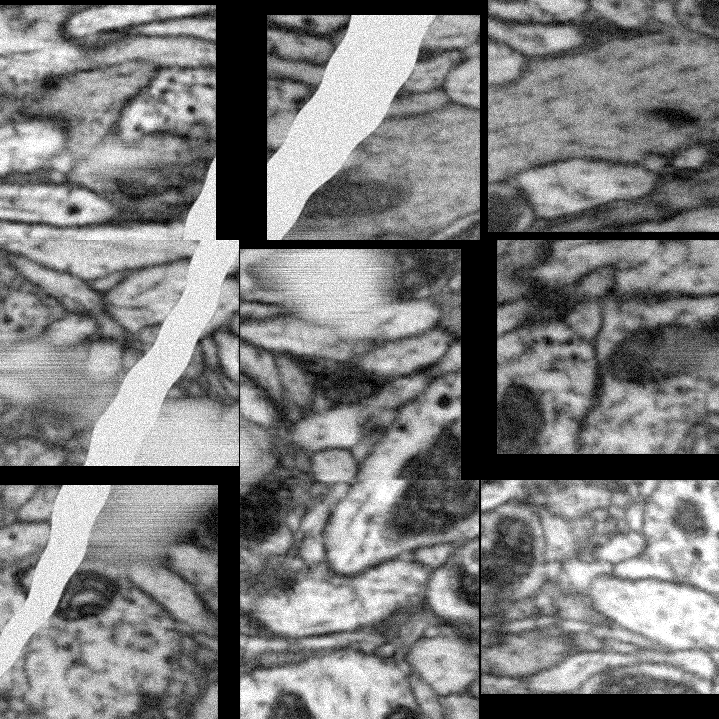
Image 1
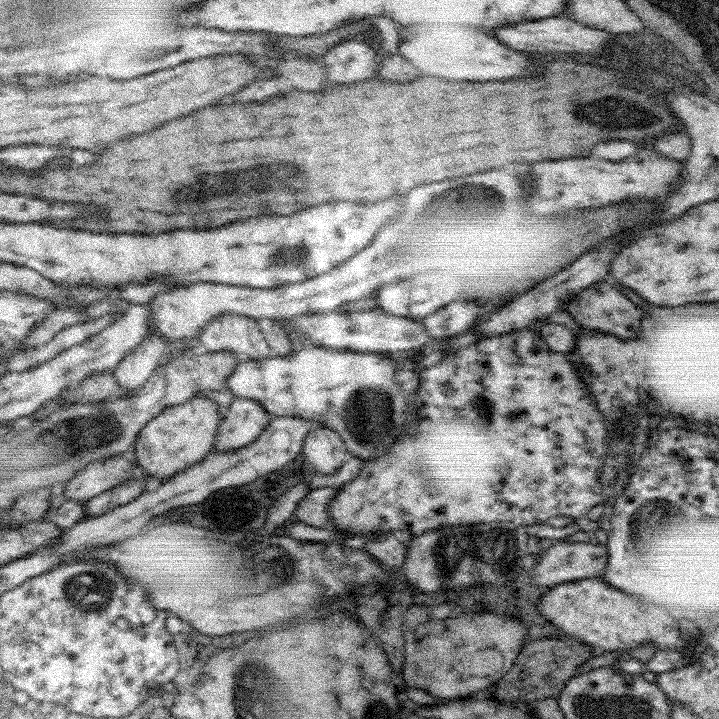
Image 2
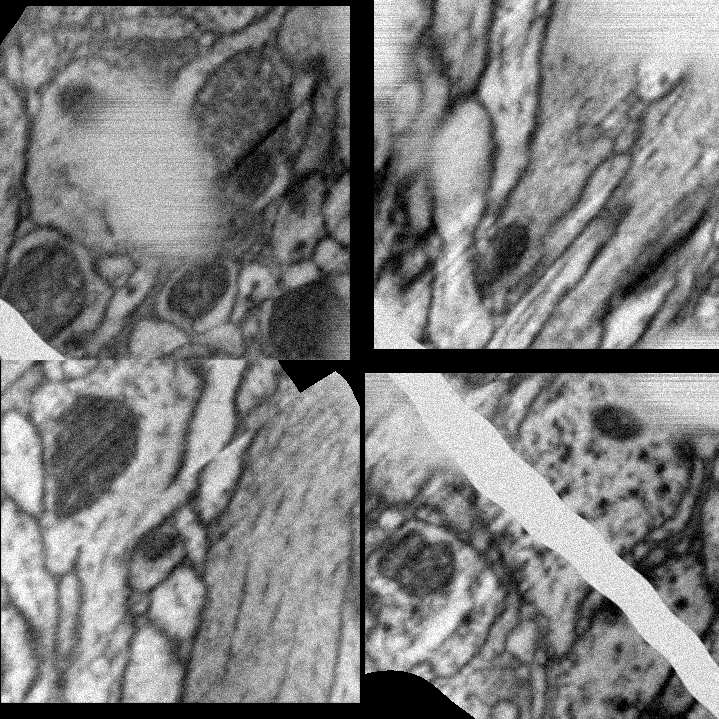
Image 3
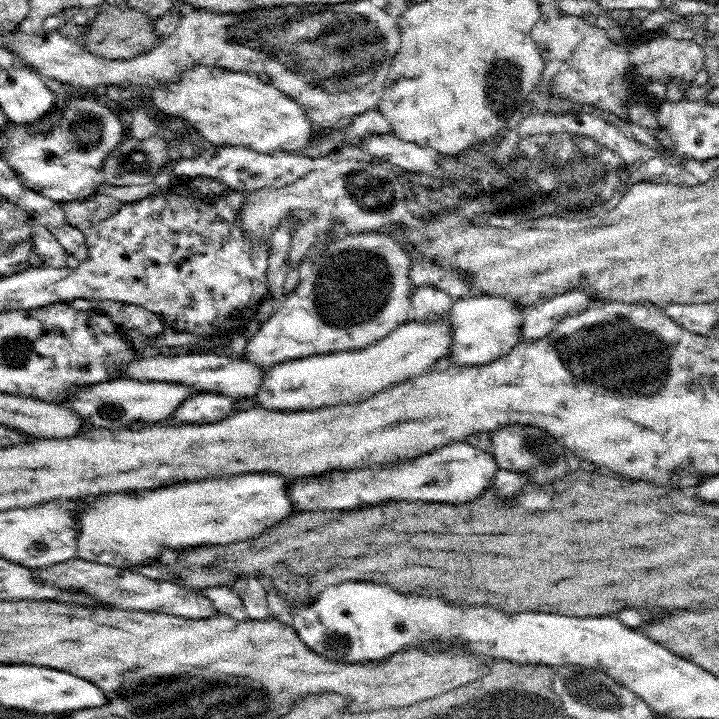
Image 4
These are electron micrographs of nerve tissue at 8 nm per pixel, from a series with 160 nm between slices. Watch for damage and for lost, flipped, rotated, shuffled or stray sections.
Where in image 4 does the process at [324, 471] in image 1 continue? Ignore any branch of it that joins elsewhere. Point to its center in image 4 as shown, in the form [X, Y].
[428, 304]

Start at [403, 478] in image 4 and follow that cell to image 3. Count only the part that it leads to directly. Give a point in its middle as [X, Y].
[174, 608]

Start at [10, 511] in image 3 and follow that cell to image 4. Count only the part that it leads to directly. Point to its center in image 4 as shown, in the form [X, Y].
[483, 328]

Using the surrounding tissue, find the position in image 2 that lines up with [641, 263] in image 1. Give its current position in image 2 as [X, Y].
[603, 278]

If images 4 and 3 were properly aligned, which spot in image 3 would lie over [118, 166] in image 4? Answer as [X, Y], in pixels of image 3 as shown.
[459, 546]

